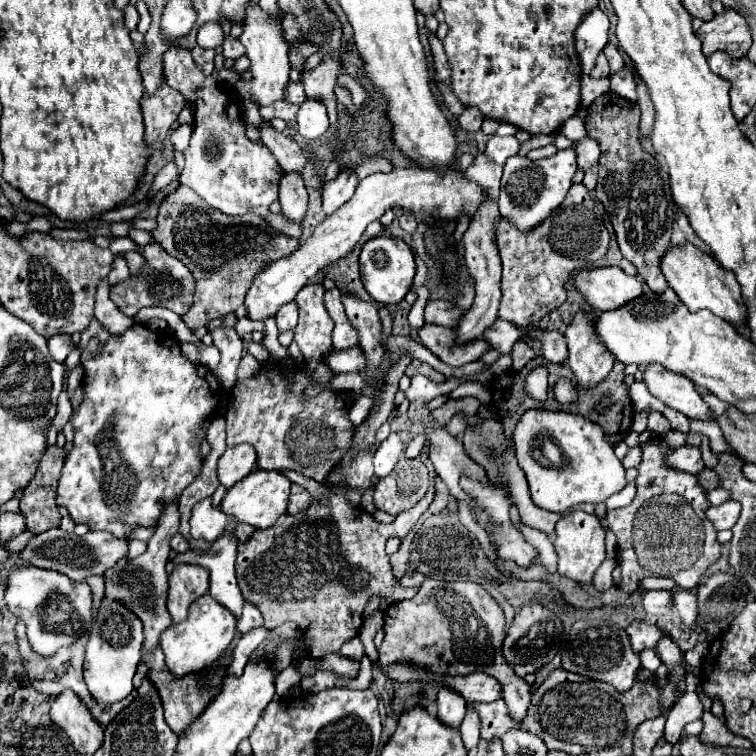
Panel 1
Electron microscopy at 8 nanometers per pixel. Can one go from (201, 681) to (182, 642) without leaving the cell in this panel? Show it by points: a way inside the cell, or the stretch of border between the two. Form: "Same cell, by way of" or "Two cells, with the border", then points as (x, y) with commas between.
Two cells, with the border (160, 647), (163, 650), (166, 664), (174, 676), (185, 676), (189, 673), (201, 672), (203, 669), (215, 665), (219, 661), (220, 656), (225, 654)

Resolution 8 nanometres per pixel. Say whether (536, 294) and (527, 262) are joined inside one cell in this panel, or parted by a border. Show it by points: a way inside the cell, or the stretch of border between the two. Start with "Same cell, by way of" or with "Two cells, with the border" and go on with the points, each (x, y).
Same cell, by way of (521, 279)

